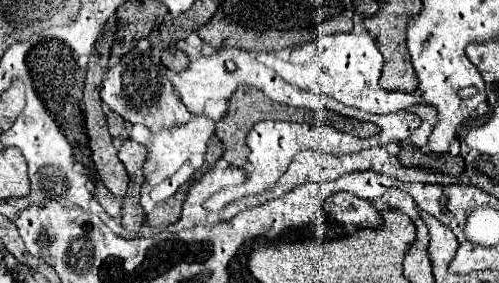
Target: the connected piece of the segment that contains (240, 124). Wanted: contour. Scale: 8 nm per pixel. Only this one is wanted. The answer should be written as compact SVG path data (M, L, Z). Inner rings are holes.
M239 85L235 89L235 93L229 99L229 109L227 115L217 121L215 125L215 133L221 139L225 151L223 151L223 159L235 167L243 167L247 163L247 155L249 155L249 147L245 145L245 133L251 129L251 125L255 125L257 121L263 119L285 119L285 121L297 121L297 123L315 123L317 119L317 111L309 111L309 109L295 109L289 105L281 105L281 103L273 103L271 99L267 99L259 89L251 87L251 85Z

